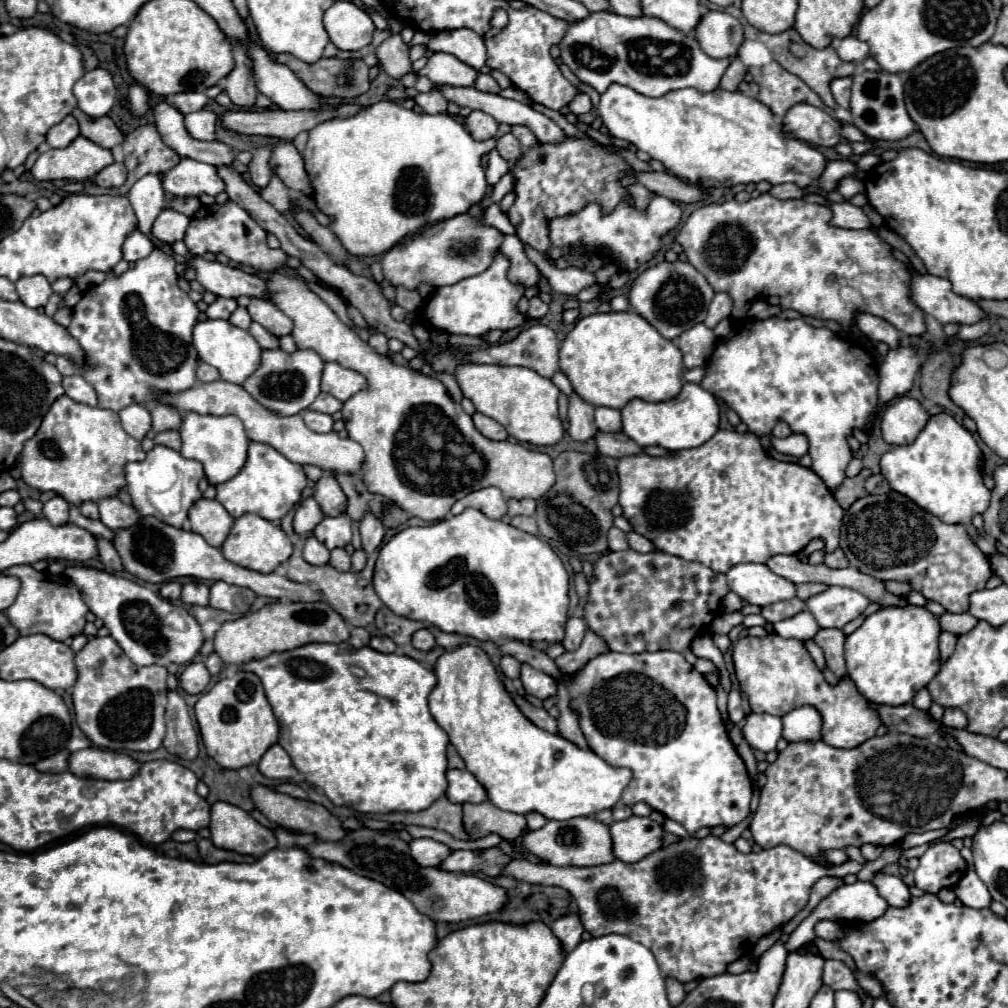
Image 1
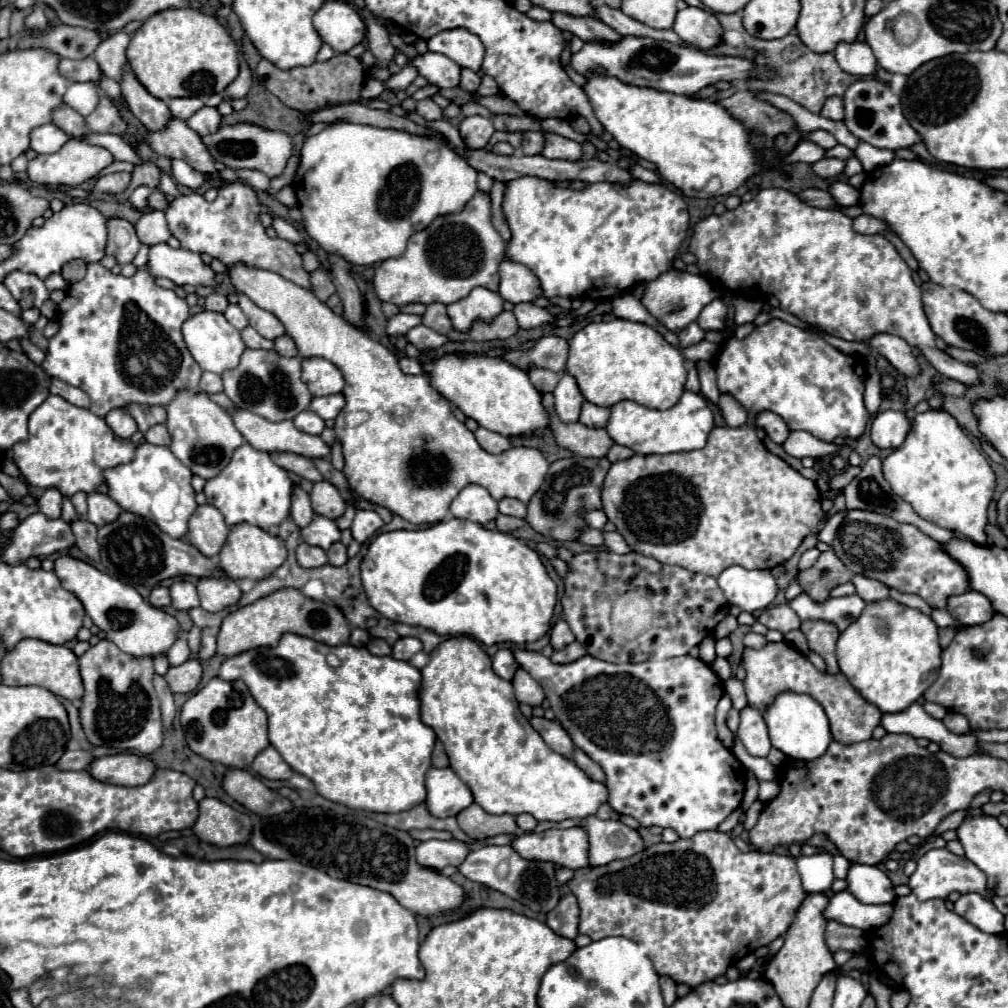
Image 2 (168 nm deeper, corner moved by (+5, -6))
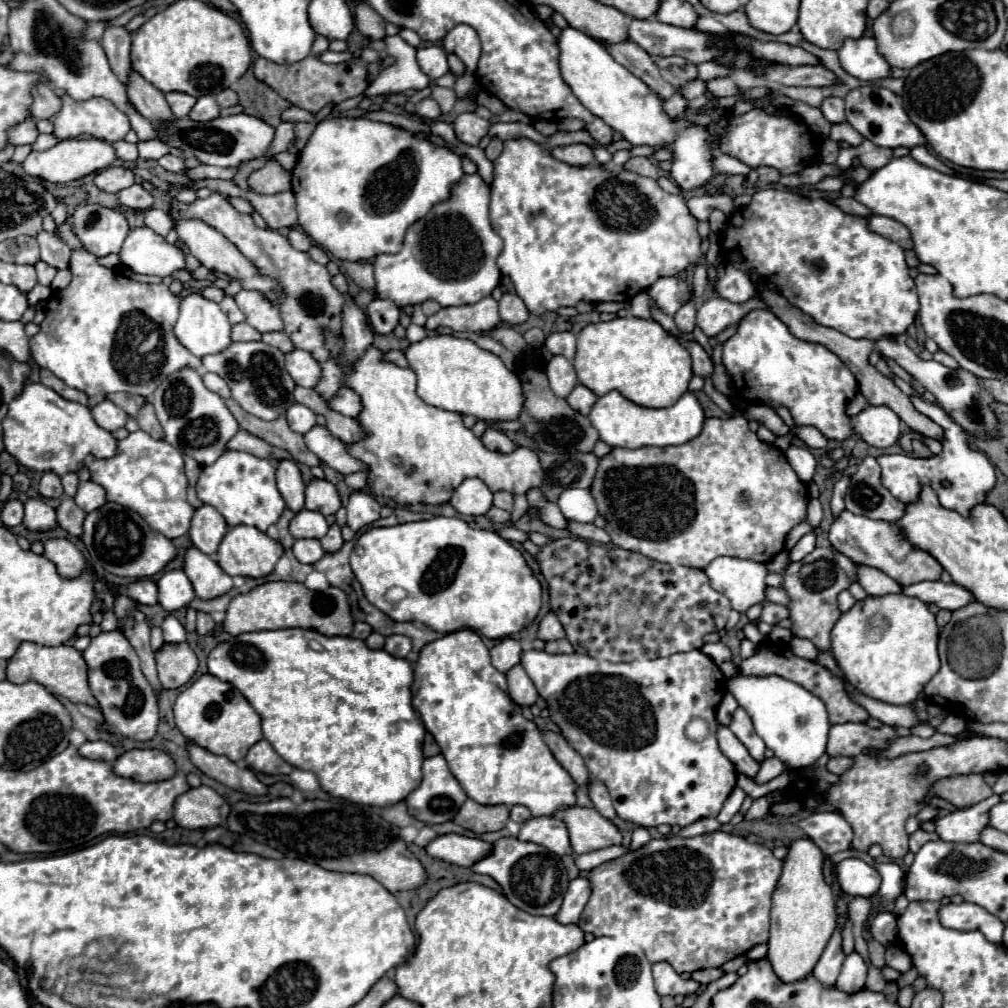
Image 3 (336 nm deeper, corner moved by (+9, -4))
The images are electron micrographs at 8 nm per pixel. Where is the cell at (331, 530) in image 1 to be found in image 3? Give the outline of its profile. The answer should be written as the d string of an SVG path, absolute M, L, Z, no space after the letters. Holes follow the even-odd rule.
M301 510L289 522L289 532L293 538L317 538L319 540L327 534L327 530L329 530L329 526L321 512Z

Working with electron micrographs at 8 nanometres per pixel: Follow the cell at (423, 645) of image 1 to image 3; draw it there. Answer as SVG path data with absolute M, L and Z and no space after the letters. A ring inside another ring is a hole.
M387 636L387 642L385 642L383 650L389 652L391 656L405 658L411 650L411 640L407 636Z

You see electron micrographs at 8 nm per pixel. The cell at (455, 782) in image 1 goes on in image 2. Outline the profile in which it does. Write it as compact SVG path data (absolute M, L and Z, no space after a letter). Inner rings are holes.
M429 768L427 778L427 808L437 818L457 816L473 804L473 794L467 784L451 768Z

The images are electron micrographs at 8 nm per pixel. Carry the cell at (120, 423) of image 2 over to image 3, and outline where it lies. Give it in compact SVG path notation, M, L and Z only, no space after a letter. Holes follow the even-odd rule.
M107 398L103 402L99 402L99 404L95 404L91 408L91 414L93 414L95 422L101 428L109 430L109 432L113 432L117 428L123 428L125 420L127 420L127 414L119 406L115 406L111 400L107 400Z

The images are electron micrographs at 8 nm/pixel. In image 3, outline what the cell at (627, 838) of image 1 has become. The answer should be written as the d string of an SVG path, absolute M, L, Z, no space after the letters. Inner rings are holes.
M567 806L561 808L561 820L569 830L569 842L575 854L621 844L621 832L595 808Z

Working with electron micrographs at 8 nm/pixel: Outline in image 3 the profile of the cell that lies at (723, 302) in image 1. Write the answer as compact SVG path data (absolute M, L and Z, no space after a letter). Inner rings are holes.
M713 296L697 310L697 326L707 336L717 336L725 328L737 324L739 318L743 318L753 308L767 308L767 306L755 298L747 300L745 304L733 304L729 300Z

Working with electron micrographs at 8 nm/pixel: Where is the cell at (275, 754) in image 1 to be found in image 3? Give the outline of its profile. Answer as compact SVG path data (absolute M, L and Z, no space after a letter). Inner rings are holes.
M259 740L253 744L245 756L247 766L253 772L263 772L263 774L291 774L293 766L287 764L267 740Z

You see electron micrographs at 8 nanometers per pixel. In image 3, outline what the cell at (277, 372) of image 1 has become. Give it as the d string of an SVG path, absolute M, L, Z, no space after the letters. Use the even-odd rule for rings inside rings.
M233 342L227 350L219 354L203 356L201 364L203 370L219 374L229 384L231 396L239 402L245 412L261 420L275 420L277 416L283 416L287 408L295 402L295 382L285 370L285 354L265 342Z

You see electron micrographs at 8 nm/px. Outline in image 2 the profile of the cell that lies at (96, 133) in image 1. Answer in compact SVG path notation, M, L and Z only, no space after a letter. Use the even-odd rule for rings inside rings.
M61 104L53 112L53 124L57 124L61 130L65 130L73 138L89 134L89 130L85 126L85 118L81 114L77 114L73 108L69 108L67 104Z

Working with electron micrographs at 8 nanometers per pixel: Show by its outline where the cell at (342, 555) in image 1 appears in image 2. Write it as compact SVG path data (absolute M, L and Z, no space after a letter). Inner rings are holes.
M335 542L329 550L327 550L327 558L331 566L343 566L347 562L347 548L341 542Z

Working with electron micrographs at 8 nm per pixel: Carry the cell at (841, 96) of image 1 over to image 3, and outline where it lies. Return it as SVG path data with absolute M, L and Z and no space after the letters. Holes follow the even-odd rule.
M825 98L825 102L821 104L821 110L831 124L845 122L845 110L843 110L843 100L841 98Z

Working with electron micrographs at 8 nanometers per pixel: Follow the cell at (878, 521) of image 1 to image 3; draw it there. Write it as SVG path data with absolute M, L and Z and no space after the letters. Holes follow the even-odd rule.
M843 510L829 528L829 540L837 552L845 554L855 564L873 566L873 568L885 572L887 576L891 576L893 580L897 580L899 584L915 584L921 580L939 580L939 576L943 572L943 568L939 566L939 562L933 556L929 556L927 552L909 544L903 538L903 534L899 532L899 528L893 526L891 522L871 520L867 516L855 516L855 514Z

